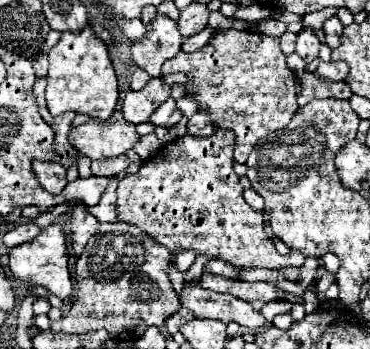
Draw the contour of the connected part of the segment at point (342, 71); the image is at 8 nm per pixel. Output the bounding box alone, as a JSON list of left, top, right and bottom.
[316,60,348,80]

